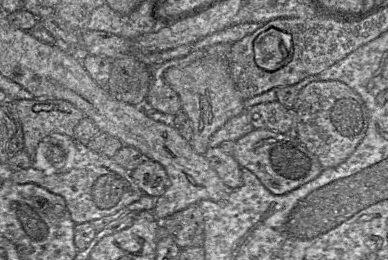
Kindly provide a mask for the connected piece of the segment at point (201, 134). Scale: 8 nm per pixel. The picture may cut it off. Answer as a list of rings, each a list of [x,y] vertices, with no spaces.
[[[217,43],[203,49],[204,57],[184,67],[169,68],[165,73],[167,83],[180,98],[182,111],[192,123],[193,134],[189,143],[201,155],[209,148],[211,136],[230,118],[245,111],[244,99],[237,91],[229,71],[231,44]]]

